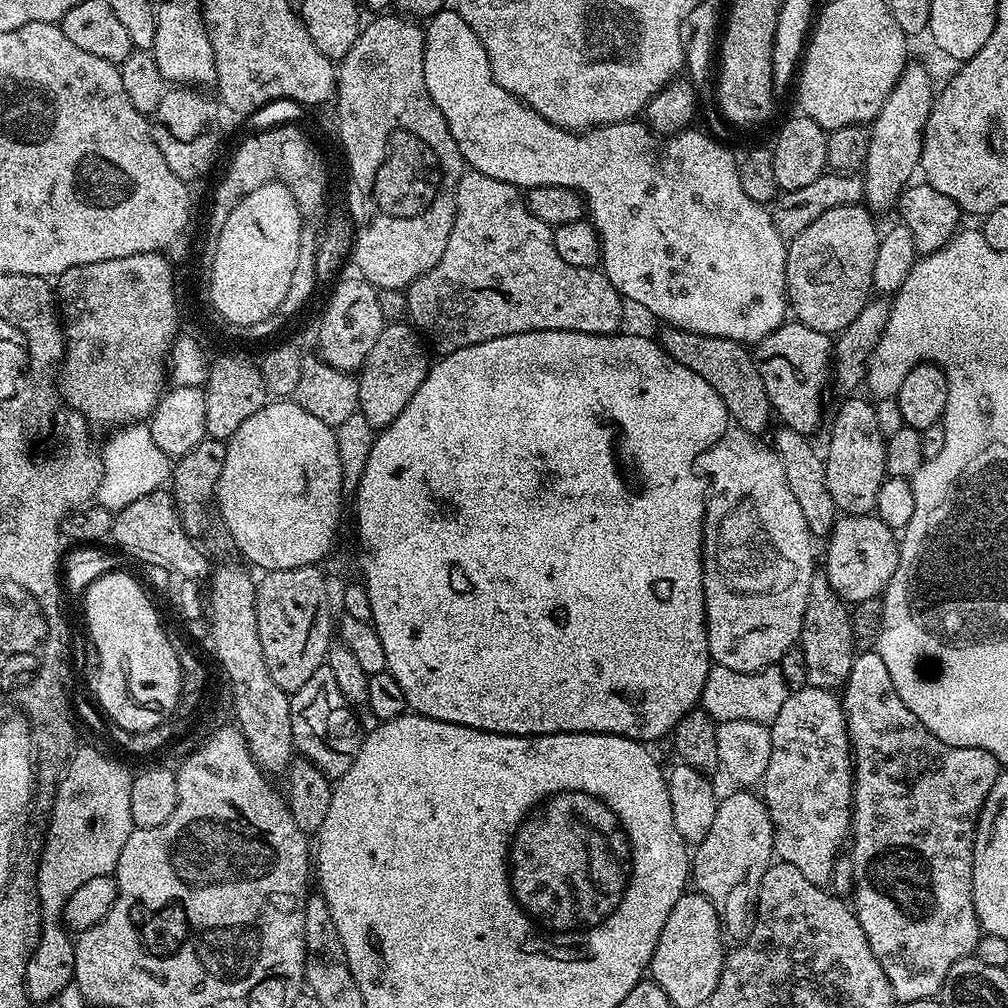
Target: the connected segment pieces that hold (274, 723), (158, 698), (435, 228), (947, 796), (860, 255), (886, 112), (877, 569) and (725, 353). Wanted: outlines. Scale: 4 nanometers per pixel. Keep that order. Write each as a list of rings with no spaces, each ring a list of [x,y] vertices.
[[[221,563],[221,568],[212,576],[212,585],[206,588],[206,620],[212,623],[212,648],[221,670],[228,675],[226,684],[233,689],[235,723],[246,738],[254,762],[265,774],[284,774],[294,759],[290,696],[274,684],[266,668],[256,621],[257,581],[252,580],[253,573],[247,567],[238,565]]]
[[[104,572],[104,579],[92,584],[88,592],[88,621],[90,634],[96,636],[98,645],[98,699],[104,700],[106,717],[113,725],[128,732],[145,732],[166,721],[177,711],[180,701],[181,674],[175,643],[168,641],[160,616],[152,605],[150,597],[144,593],[145,585],[135,575],[128,572]]]
[[[380,14],[372,21],[365,23],[360,29],[354,46],[339,61],[336,74],[336,91],[334,93],[334,105],[336,107],[336,123],[338,125],[338,139],[344,147],[344,156],[348,159],[348,208],[356,212],[361,220],[360,228],[354,232],[354,261],[359,275],[367,280],[373,288],[403,288],[415,282],[419,276],[426,274],[439,262],[442,253],[446,251],[446,242],[450,242],[450,230],[456,217],[456,187],[461,176],[466,171],[464,156],[458,150],[450,130],[446,126],[446,118],[442,118],[442,110],[434,106],[430,94],[426,90],[426,78],[424,77],[424,28],[415,19],[404,14]]]
[[[875,650],[861,651],[852,659],[848,682],[842,689],[844,716],[848,719],[850,747],[854,757],[854,775],[852,778],[852,831],[850,833],[850,857],[853,862],[854,911],[866,938],[870,942],[870,950],[874,950],[874,958],[886,970],[886,978],[890,978],[892,992],[897,1001],[931,1000],[939,993],[942,982],[946,982],[946,973],[950,966],[962,958],[975,953],[982,935],[982,929],[974,910],[974,894],[972,893],[972,844],[976,840],[976,824],[980,821],[980,811],[998,778],[1002,764],[994,754],[981,748],[959,748],[942,742],[912,713],[910,706],[898,698],[898,690],[894,690],[894,682],[890,678],[890,670],[886,670],[886,662],[882,662],[879,652]]]
[[[863,203],[839,204],[822,218],[810,222],[802,234],[791,237],[787,245],[786,300],[799,323],[829,334],[838,334],[873,295],[874,258],[878,258],[881,229],[876,229],[873,213]]]
[[[909,62],[904,65],[902,74],[898,82],[894,82],[894,90],[886,98],[880,113],[876,115],[875,120],[870,124],[870,150],[866,154],[862,165],[862,175],[864,178],[864,199],[863,203],[867,205],[873,213],[884,212],[888,207],[895,205],[899,196],[904,193],[913,179],[912,171],[917,171],[922,154],[922,142],[924,141],[924,127],[932,113],[934,103],[934,88],[932,92],[932,76],[920,64]]]
[[[875,514],[866,516],[841,515],[831,532],[828,533],[826,543],[828,543],[828,549],[824,552],[824,560],[822,556],[822,570],[827,574],[830,586],[834,586],[834,590],[849,605],[862,602],[866,598],[879,597],[888,587],[890,578],[894,578],[894,570],[898,570],[900,542],[897,533],[888,528],[886,522],[882,522]]]
[[[673,328],[663,329],[665,332],[658,336],[660,347],[674,358],[674,362],[682,362],[694,374],[706,378],[710,386],[722,398],[731,423],[746,432],[761,434],[768,428],[768,423],[774,420],[772,404],[768,401],[766,386],[762,382],[762,374],[758,374],[753,353],[745,345],[730,338],[694,334],[690,330]]]

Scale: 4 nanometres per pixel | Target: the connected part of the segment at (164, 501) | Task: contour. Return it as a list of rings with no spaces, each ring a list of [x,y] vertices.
[[[161,490],[142,494],[138,502],[130,502],[121,512],[112,518],[111,543],[125,548],[141,558],[151,558],[157,562],[171,562],[170,560],[196,560],[201,558],[202,552],[196,548],[194,541],[188,536],[180,521],[176,500],[171,491]]]

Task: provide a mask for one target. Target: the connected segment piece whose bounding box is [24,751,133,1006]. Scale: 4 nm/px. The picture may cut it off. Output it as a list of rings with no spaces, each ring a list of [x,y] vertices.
[[[84,751],[80,752],[77,756],[75,764],[72,764],[72,770],[68,774],[68,778],[64,781],[64,787],[56,790],[56,797],[52,806],[51,819],[48,821],[48,832],[44,838],[44,849],[40,856],[39,868],[36,872],[36,896],[40,899],[40,941],[36,943],[36,948],[32,951],[31,958],[28,959],[28,965],[24,971],[24,994],[29,1001],[31,999],[36,1006],[42,1006],[48,1000],[53,1000],[55,996],[59,994],[66,986],[73,983],[76,979],[76,967],[74,966],[74,954],[76,953],[76,945],[70,939],[69,929],[66,927],[64,919],[64,907],[66,902],[70,898],[70,894],[74,894],[74,890],[78,890],[78,886],[82,886],[85,882],[90,882],[90,878],[98,878],[99,876],[110,876],[117,871],[116,863],[118,858],[122,854],[122,846],[126,846],[126,838],[130,838],[128,833],[128,791],[132,786],[133,773],[127,772],[118,761],[113,760],[111,755],[107,755],[105,758],[100,759],[100,756],[96,755],[95,752]]]

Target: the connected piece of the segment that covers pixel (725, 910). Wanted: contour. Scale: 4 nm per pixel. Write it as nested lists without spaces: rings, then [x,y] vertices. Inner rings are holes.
[[[736,790],[716,806],[714,822],[706,838],[695,845],[690,860],[690,880],[695,891],[714,906],[720,927],[733,941],[742,942],[754,930],[758,890],[762,874],[774,860],[774,834],[768,805],[752,790]]]

